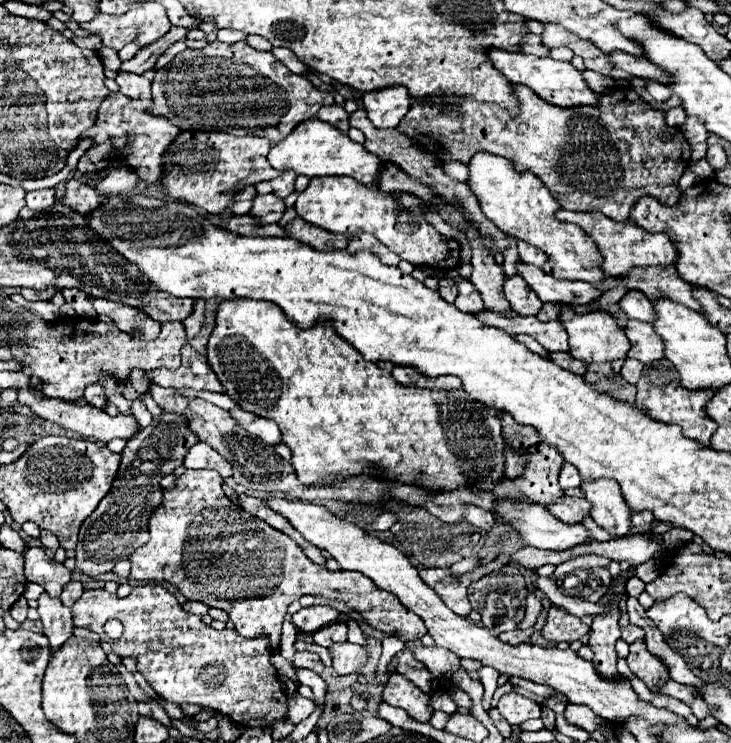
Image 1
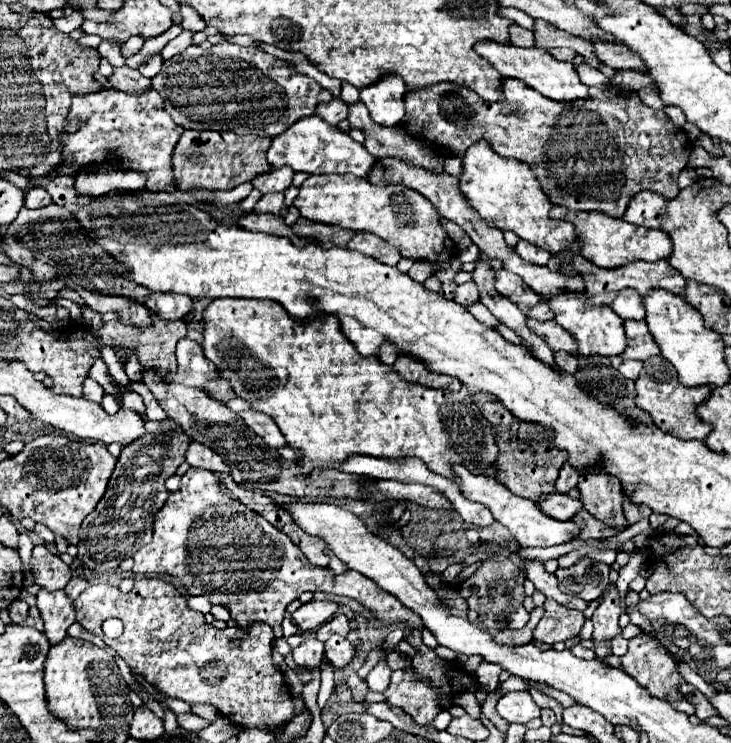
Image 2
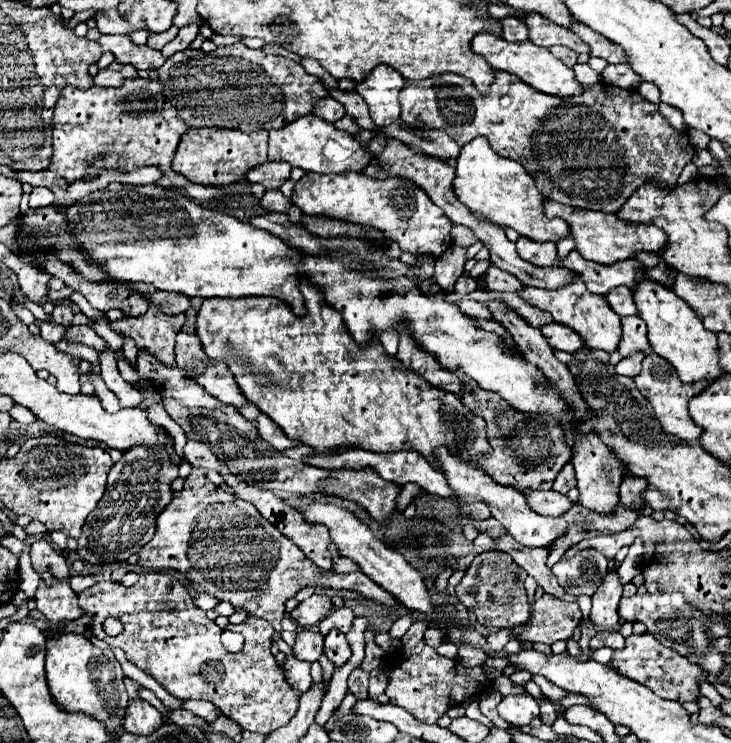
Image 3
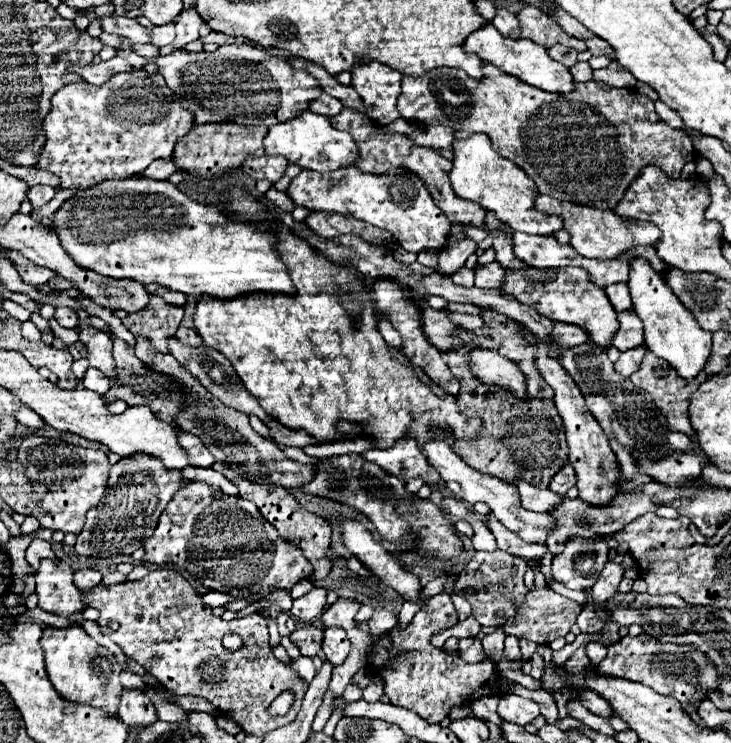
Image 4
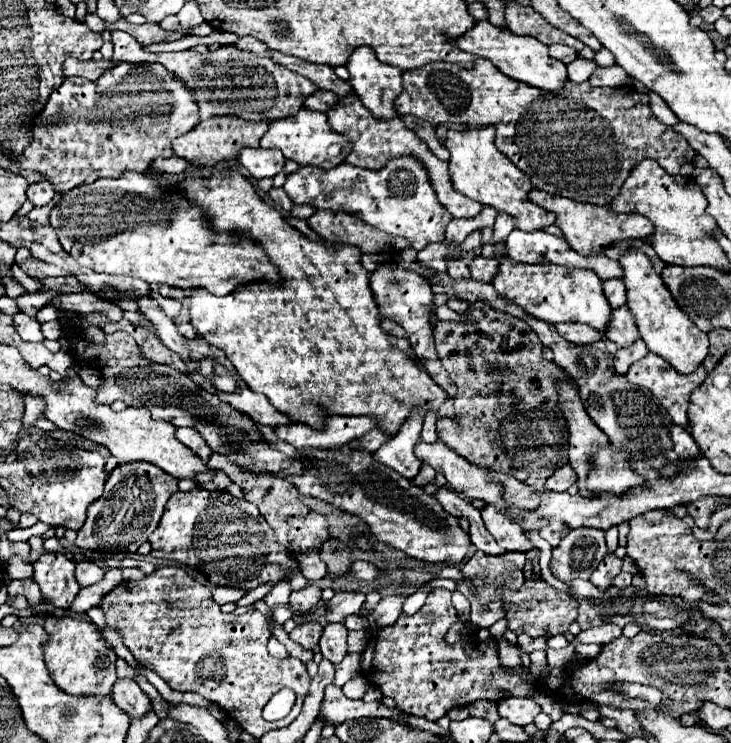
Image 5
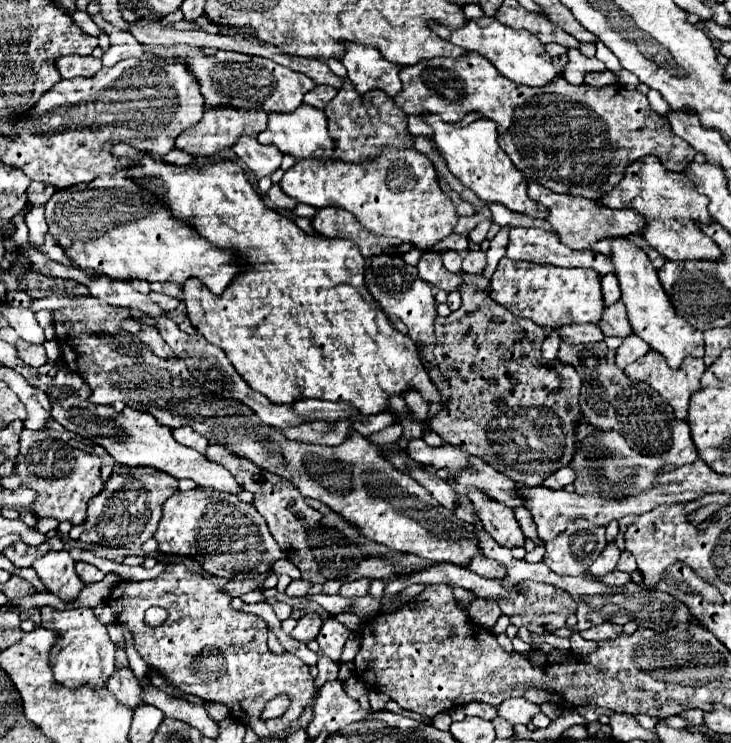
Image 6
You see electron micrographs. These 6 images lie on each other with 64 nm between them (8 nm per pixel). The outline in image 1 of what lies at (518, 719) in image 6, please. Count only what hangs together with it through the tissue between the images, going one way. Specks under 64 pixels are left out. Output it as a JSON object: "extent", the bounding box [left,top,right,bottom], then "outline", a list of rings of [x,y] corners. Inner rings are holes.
{"extent":[498,692,540,726],"outline":[[[516,692],[504,694],[498,702],[498,710],[512,726],[520,726],[530,718],[540,718],[540,706],[534,700],[524,698]]]}

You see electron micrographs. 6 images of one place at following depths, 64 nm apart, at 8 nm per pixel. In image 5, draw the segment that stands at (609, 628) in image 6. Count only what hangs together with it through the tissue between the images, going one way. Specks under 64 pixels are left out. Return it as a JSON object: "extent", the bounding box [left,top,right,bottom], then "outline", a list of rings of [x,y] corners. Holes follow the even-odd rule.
{"extent":[576,624,622,644],"outline":[[[604,624],[604,626],[598,626],[598,628],[590,628],[590,630],[584,630],[576,636],[578,642],[582,644],[590,644],[590,642],[596,642],[596,644],[606,644],[611,642],[614,638],[618,638],[622,635],[622,628],[620,626],[614,626],[614,624]]]}

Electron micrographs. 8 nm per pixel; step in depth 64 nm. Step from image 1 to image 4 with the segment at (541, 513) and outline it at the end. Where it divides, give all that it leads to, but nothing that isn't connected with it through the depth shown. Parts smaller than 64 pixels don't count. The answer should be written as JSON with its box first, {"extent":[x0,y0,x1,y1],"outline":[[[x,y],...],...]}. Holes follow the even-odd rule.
{"extent":[422,440,556,544],"outline":[[[432,440],[422,448],[424,456],[428,458],[428,462],[440,472],[442,480],[448,484],[448,488],[452,490],[452,494],[456,498],[460,498],[466,504],[476,504],[476,502],[484,502],[490,506],[492,514],[496,516],[498,522],[502,522],[508,530],[516,532],[524,542],[528,544],[544,544],[548,538],[548,532],[552,532],[552,528],[556,528],[556,518],[552,518],[550,514],[538,514],[538,512],[530,512],[526,508],[522,508],[520,504],[520,496],[514,488],[514,484],[508,484],[504,480],[496,480],[488,474],[480,474],[474,468],[470,468],[468,464],[464,464],[464,460],[442,440]]]}

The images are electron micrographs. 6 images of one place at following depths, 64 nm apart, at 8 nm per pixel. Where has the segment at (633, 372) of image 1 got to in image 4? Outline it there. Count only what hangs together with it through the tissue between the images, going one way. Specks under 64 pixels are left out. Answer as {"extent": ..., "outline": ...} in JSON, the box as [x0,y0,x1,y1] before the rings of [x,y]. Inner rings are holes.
{"extent":[614,346,646,378],"outline":[[[638,346],[638,348],[634,348],[634,350],[622,352],[620,358],[618,358],[618,362],[614,364],[614,370],[616,370],[620,376],[628,378],[632,372],[636,372],[636,368],[640,366],[644,354],[646,354],[646,346]]]}

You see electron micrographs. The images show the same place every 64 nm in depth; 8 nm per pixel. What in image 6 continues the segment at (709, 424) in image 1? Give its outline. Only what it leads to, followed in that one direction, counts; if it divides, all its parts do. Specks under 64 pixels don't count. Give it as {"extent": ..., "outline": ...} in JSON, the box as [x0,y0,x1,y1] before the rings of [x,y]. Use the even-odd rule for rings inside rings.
{"extent":[624,350,706,420],"outline":[[[650,350],[644,358],[632,362],[630,366],[626,366],[624,374],[628,374],[630,380],[638,380],[638,382],[650,384],[650,386],[652,386],[652,388],[654,388],[654,390],[656,390],[656,392],[658,392],[658,394],[674,408],[676,420],[686,420],[688,400],[690,400],[692,392],[696,392],[696,390],[700,388],[700,378],[702,378],[704,370],[706,370],[704,362],[702,362],[700,358],[692,358],[692,356],[690,356],[688,360],[684,360],[684,364],[682,364],[680,370],[672,370],[672,368],[666,364],[666,360],[664,360],[662,354]]]}

